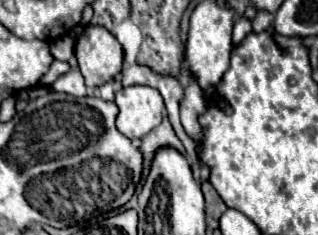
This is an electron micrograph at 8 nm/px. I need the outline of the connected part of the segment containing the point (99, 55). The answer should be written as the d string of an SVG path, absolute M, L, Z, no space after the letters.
M88 25L76 41L76 59L86 85L94 89L120 73L124 49L106 27Z

